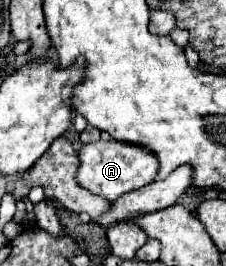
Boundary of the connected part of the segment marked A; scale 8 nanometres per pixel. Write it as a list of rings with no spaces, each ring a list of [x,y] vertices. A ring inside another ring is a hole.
[[[116,139],[84,143],[78,151],[78,157],[80,157],[78,183],[84,189],[88,189],[94,195],[100,195],[108,201],[116,201],[120,195],[152,183],[158,175],[158,159],[150,149],[146,149],[142,145],[122,143]]]

